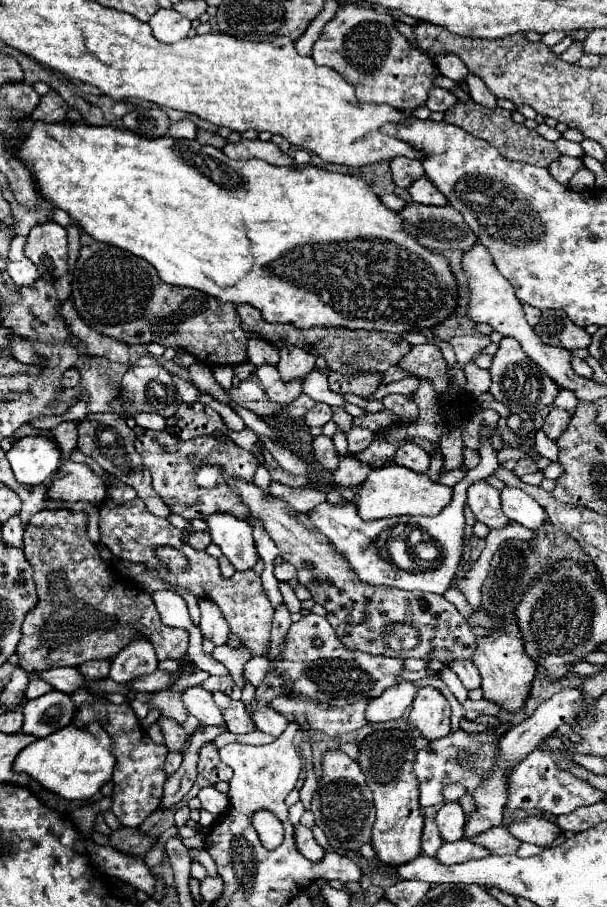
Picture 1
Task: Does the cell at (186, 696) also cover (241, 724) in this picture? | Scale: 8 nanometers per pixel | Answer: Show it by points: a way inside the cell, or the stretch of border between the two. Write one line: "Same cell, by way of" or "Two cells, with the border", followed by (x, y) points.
Two cells, with the border (212, 693), (213, 701), (221, 710), (221, 715), (225, 720), (226, 726)

